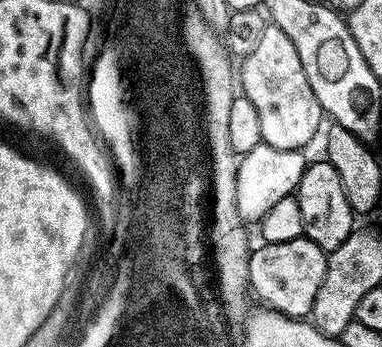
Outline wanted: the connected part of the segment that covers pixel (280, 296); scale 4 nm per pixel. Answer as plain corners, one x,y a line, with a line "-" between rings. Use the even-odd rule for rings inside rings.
302,235
287,243
261,243
249,255
249,287
262,297
264,304
276,313
305,319
312,314
315,294
325,274
326,250
320,249
310,237

